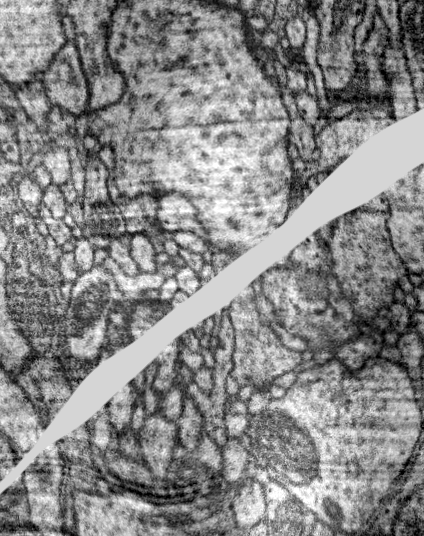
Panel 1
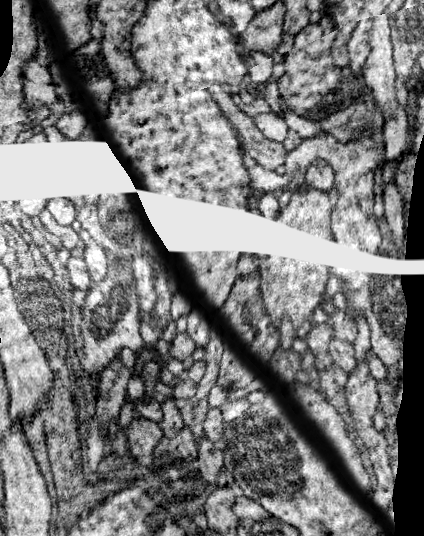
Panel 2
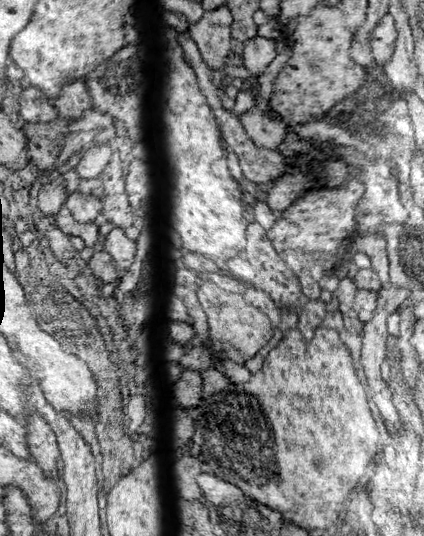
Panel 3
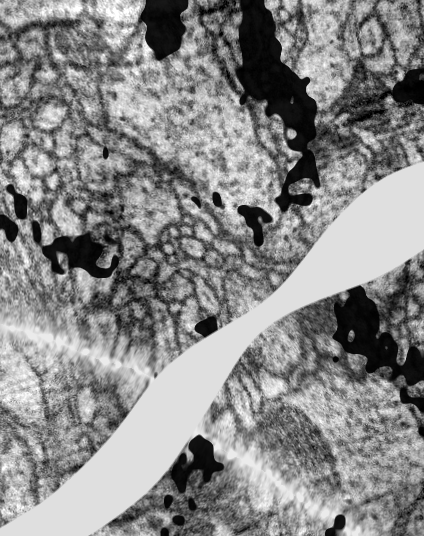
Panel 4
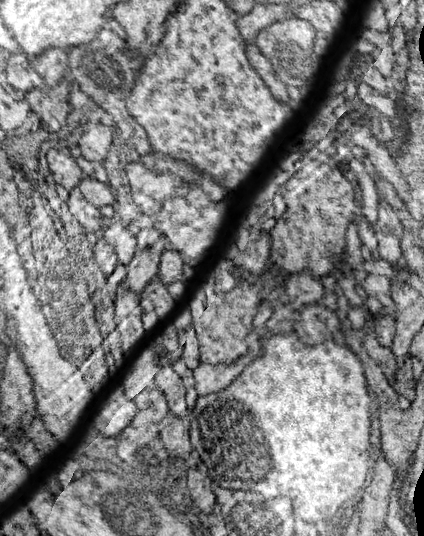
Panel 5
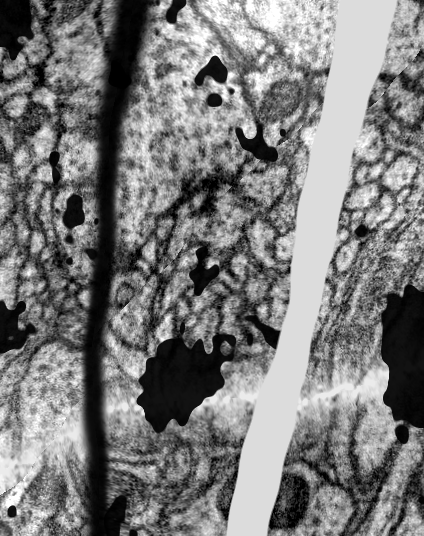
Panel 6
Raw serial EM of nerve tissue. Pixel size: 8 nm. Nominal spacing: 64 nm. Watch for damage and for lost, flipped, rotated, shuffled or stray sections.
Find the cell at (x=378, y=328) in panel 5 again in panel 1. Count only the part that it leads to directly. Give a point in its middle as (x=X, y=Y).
(x=421, y=322)

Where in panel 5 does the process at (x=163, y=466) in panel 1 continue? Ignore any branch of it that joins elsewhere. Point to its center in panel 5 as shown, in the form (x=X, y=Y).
(x=139, y=375)

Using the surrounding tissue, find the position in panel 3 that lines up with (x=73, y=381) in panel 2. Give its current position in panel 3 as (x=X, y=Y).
(x=107, y=367)

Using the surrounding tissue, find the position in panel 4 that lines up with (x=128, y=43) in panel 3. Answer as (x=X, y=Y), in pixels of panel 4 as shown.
(x=87, y=18)

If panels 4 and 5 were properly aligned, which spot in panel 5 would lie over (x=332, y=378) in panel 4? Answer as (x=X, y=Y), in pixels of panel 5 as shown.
(x=281, y=360)

